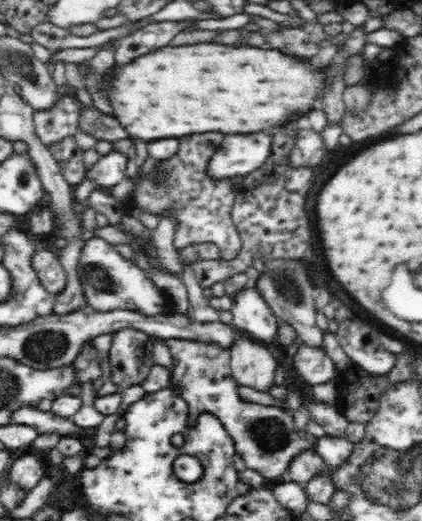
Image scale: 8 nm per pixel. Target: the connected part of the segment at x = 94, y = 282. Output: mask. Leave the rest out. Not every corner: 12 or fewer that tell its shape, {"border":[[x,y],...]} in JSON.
{"border":[[93,237],[77,273],[90,310],[168,312],[167,296]]}

